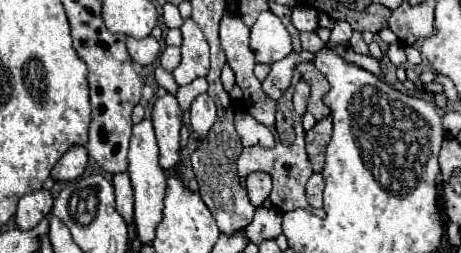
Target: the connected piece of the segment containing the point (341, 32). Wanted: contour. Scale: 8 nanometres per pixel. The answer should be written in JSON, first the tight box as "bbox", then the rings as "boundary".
{"bbox":[328,21,352,47],"boundary":[[[336,21],[334,29],[332,29],[332,37],[330,37],[328,47],[336,45],[336,43],[348,43],[350,37],[352,37],[352,27],[346,21]]]}

